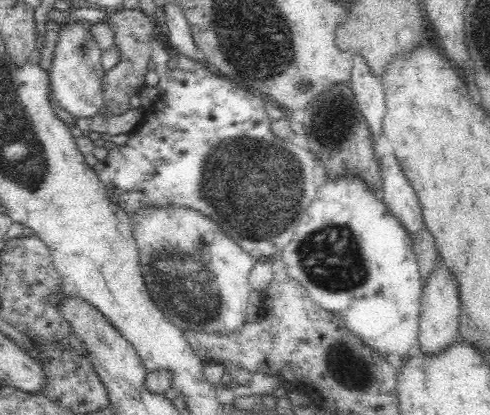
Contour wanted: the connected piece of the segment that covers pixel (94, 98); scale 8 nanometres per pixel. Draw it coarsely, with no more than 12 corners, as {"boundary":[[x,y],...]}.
{"boundary":[[90,21],[61,25],[49,68],[53,96],[76,119],[104,106]]}

